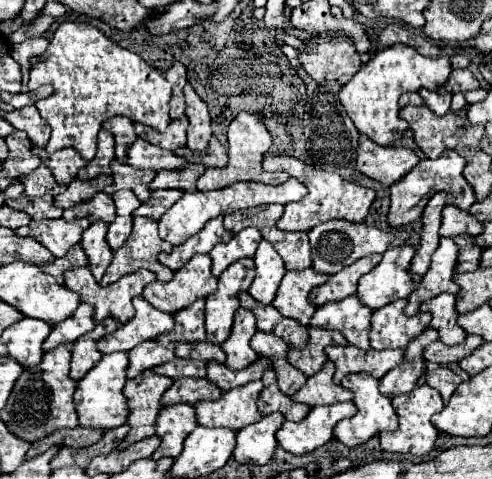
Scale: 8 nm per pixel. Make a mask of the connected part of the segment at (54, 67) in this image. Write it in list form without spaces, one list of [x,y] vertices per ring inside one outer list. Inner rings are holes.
[[[62,22],[58,26],[48,50],[30,68],[28,90],[36,90],[42,84],[54,86],[52,96],[36,102],[40,116],[52,128],[50,142],[46,144],[48,154],[72,146],[84,160],[92,160],[96,156],[100,126],[112,116],[128,116],[130,120],[148,124],[160,132],[170,122],[168,102],[172,84],[168,84],[164,72],[150,66],[138,54],[120,48],[92,24]]]

